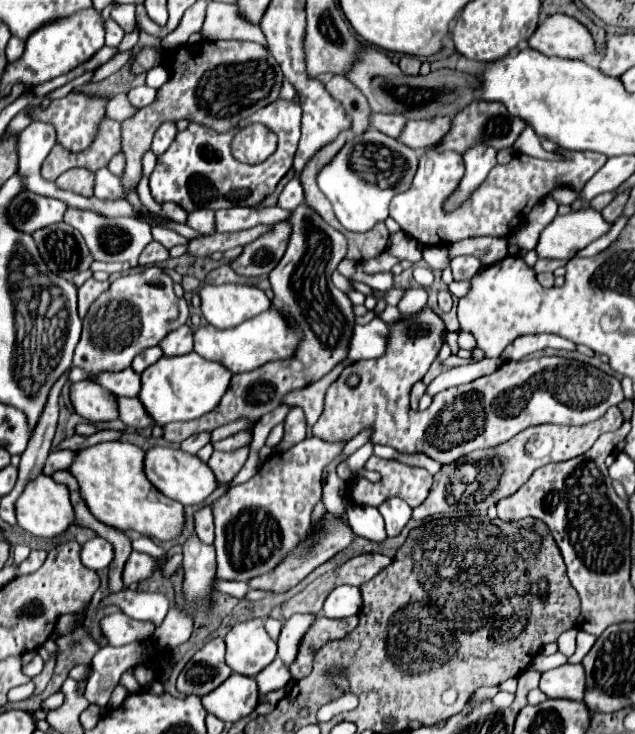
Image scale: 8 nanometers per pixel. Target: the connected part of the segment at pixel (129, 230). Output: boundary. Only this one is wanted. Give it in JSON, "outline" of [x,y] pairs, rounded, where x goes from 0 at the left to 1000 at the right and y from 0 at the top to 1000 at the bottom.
{"outline":[[[107,281],[104,292],[101,292],[101,302],[117,308],[120,313],[126,313],[132,319],[132,327],[135,327],[145,349],[151,354],[164,354],[164,357],[205,357],[208,362],[214,362],[217,346],[239,327],[236,308],[227,302],[217,302],[211,297],[167,297],[151,289],[142,289],[142,286],[123,286],[123,283]]]}

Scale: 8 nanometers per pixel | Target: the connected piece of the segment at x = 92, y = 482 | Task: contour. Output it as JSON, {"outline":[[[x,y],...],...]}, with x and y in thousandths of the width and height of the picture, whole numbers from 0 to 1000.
{"outline":[[[161,602],[161,605],[126,613],[120,627],[113,629],[113,635],[107,640],[113,640],[113,646],[120,649],[142,698],[161,714],[176,717],[176,719],[192,722],[192,725],[214,722],[214,725],[230,728],[236,733],[246,733],[252,738],[277,736],[290,722],[290,689],[277,681],[258,676],[249,665],[239,662],[239,657],[233,657],[230,643],[227,643],[227,624],[230,624],[230,616],[224,610],[205,605],[205,602]]]}

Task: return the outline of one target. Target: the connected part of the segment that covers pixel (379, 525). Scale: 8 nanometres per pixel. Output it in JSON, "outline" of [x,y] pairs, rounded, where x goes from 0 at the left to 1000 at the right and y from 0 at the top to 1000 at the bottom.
{"outline":[[[551,689],[548,692],[548,711],[551,711],[557,728],[567,733],[576,733],[592,741],[602,741],[611,733],[608,719],[605,719],[605,708],[592,692]]]}

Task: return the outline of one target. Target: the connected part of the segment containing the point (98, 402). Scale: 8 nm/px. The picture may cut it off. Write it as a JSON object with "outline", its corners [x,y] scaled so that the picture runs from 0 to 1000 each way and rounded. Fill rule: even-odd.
{"outline":[[[129,518],[113,523],[110,529],[110,542],[117,559],[135,569],[139,575],[176,575],[186,572],[186,542],[176,540],[167,529],[157,529],[157,523]]]}

